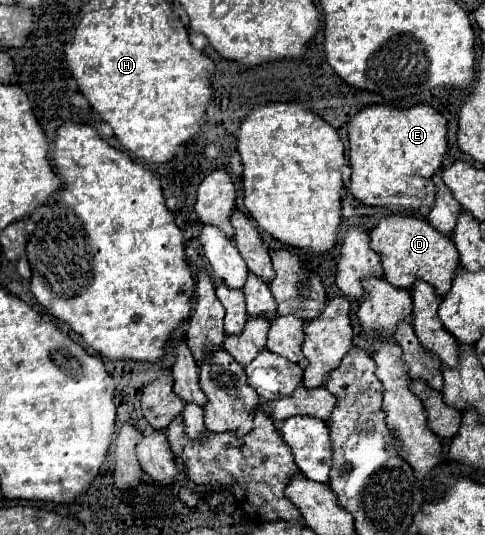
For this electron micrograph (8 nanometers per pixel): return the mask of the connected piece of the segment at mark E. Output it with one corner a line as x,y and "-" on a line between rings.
420,103
420,105
414,105
410,109
400,109
400,107
394,107
394,105
364,105
362,109
358,109
358,113
350,119
348,123
348,137
350,137
350,167
352,167
352,183
350,183
350,191
352,195
362,201
364,205
376,205
376,207
394,207
398,211
418,211
420,207
432,207
432,201
434,201
434,195
436,195
436,189
434,189
434,183
430,181
432,179
432,171
440,169
442,167
442,159
448,151
448,145
446,145
446,117
440,115
434,107
426,105
426,103

